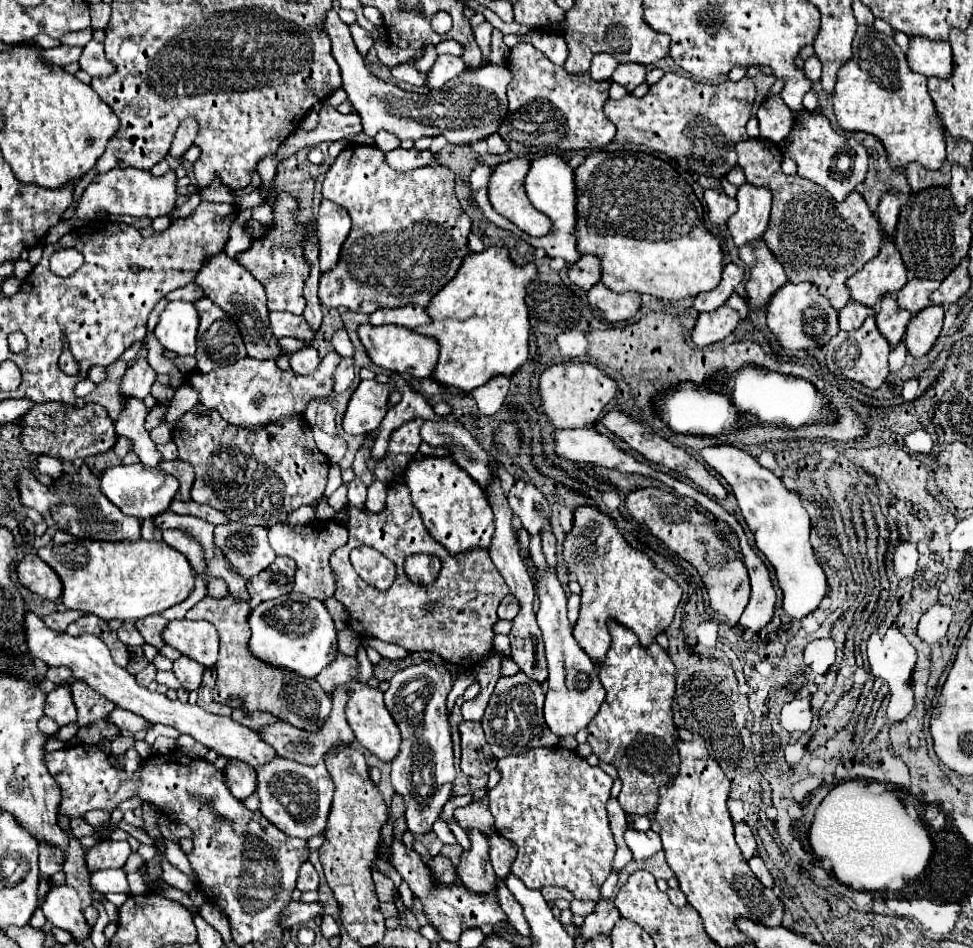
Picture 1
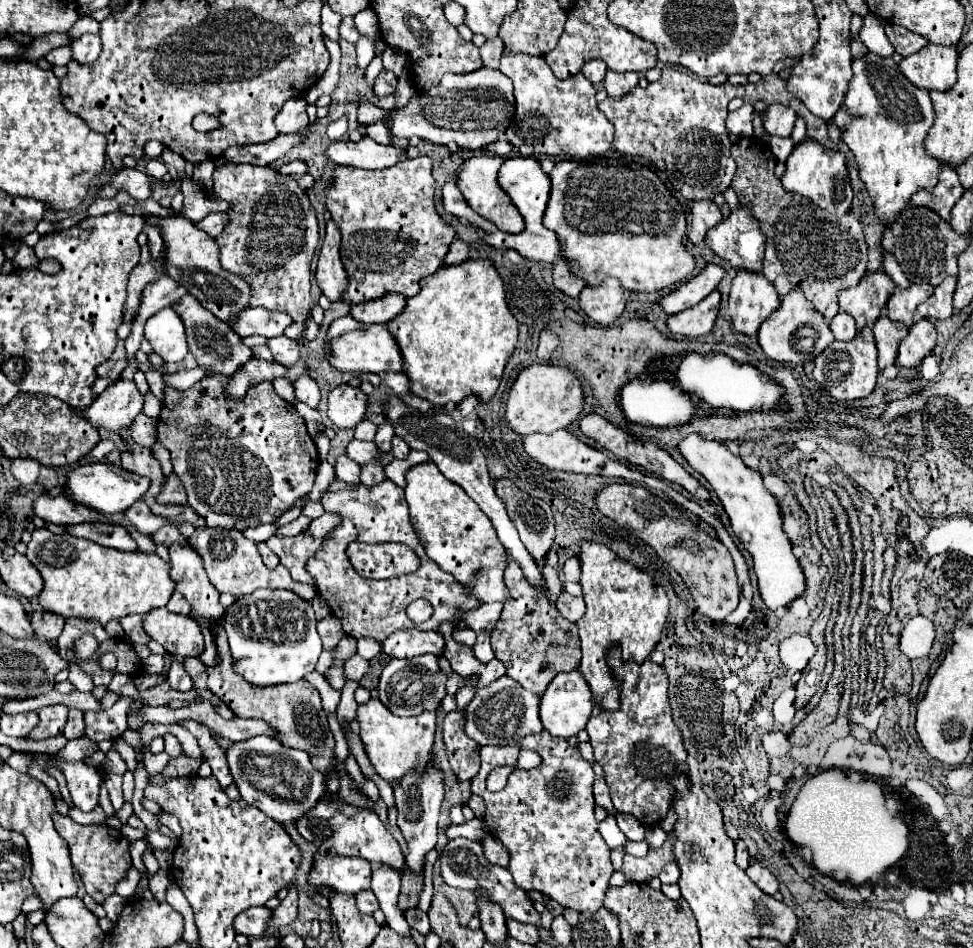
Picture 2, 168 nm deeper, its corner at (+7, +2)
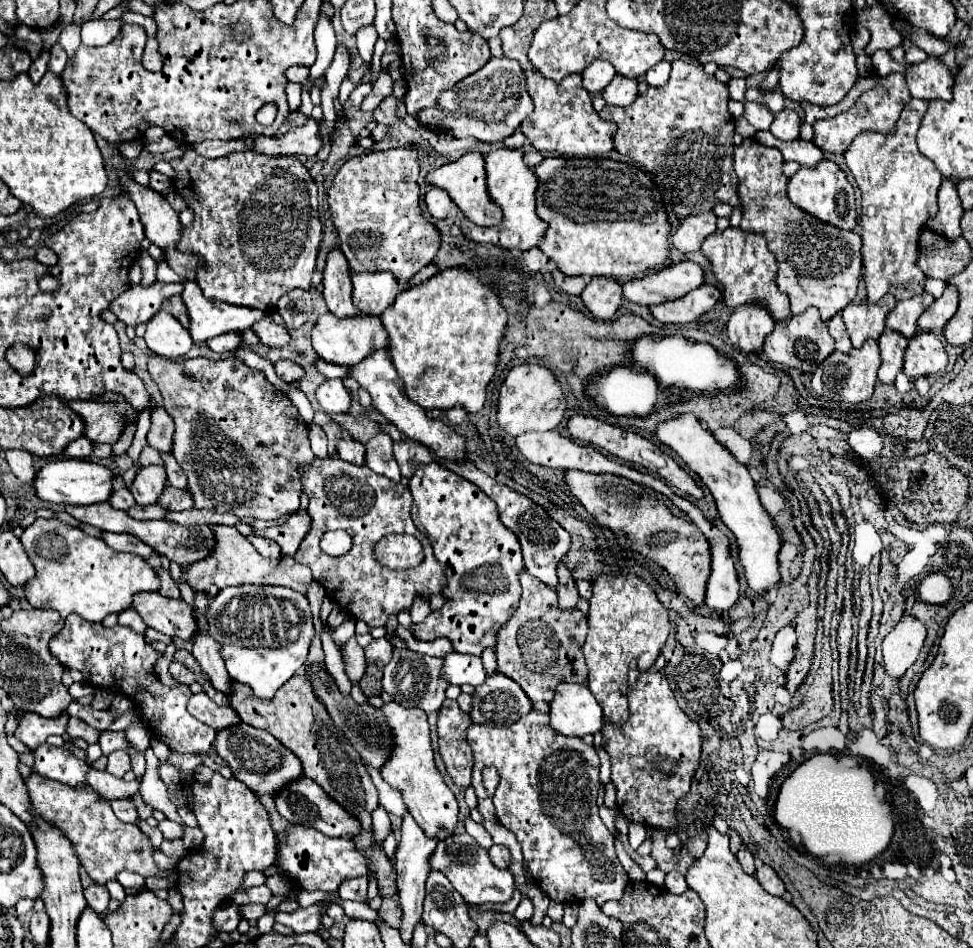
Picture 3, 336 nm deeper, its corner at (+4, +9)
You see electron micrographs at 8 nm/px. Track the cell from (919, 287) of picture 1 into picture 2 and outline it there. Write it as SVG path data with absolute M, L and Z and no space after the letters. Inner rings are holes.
M911 284L909 288L897 288L889 302L887 302L887 312L891 320L905 322L911 326L915 322L915 310L921 302L925 302L933 292L931 284Z

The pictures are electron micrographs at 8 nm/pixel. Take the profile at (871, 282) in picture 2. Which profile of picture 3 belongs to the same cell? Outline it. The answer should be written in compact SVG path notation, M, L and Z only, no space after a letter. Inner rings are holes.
M884 297L878 305L866 305L866 301L846 305L842 311L842 321L846 325L846 333L850 335L852 347L862 347L866 339L878 341L884 331L884 319L894 305L896 301L892 297Z

